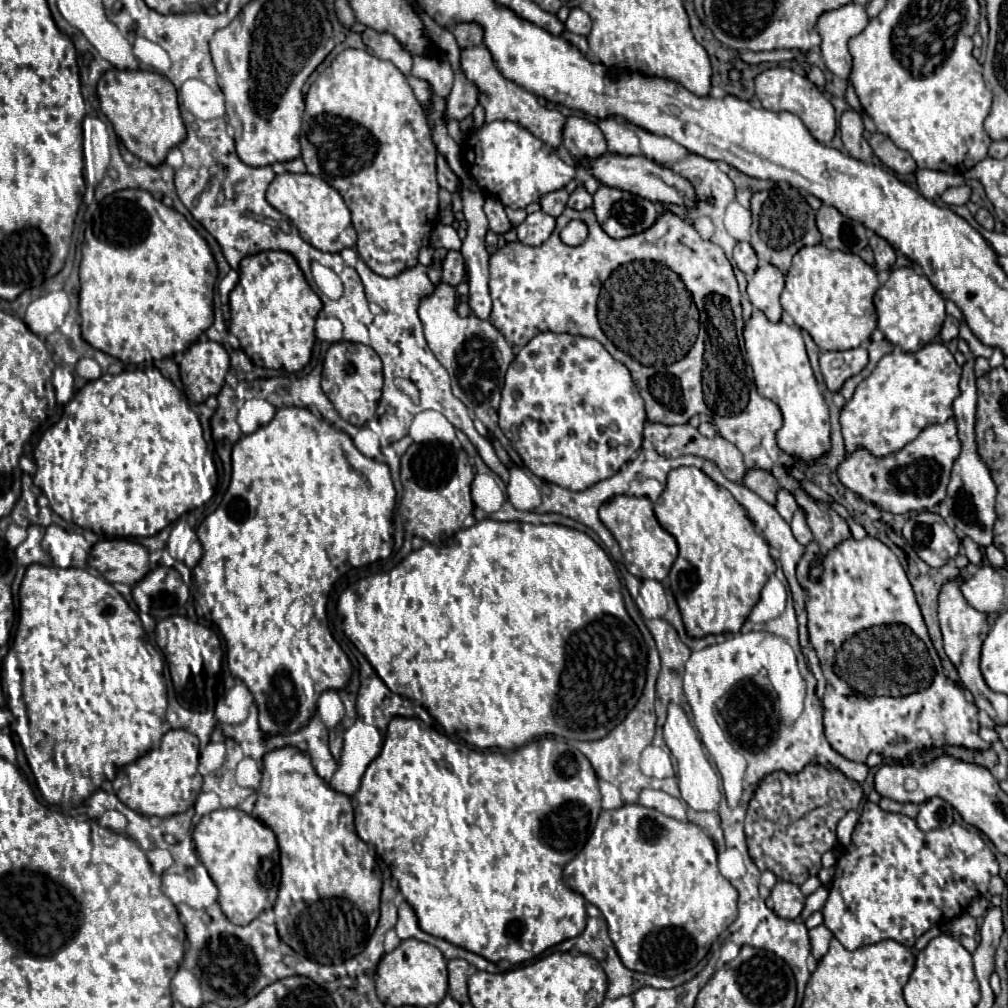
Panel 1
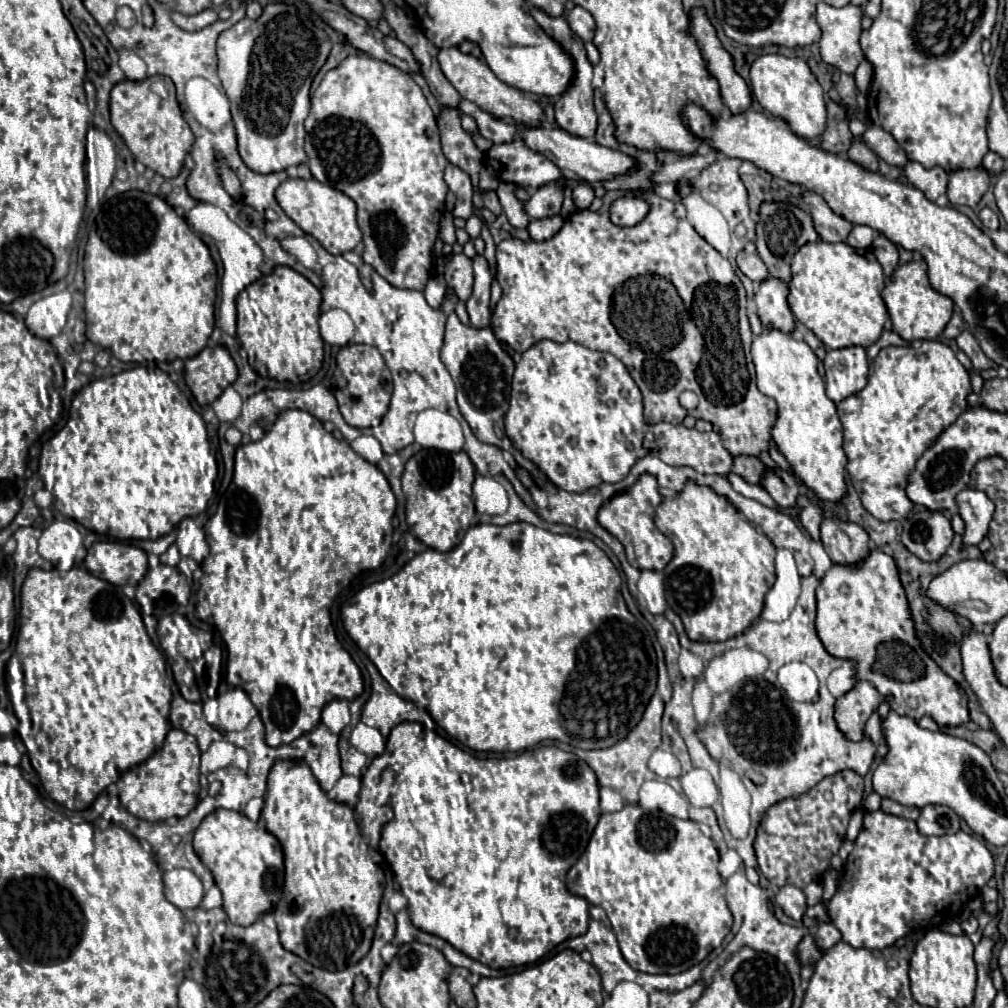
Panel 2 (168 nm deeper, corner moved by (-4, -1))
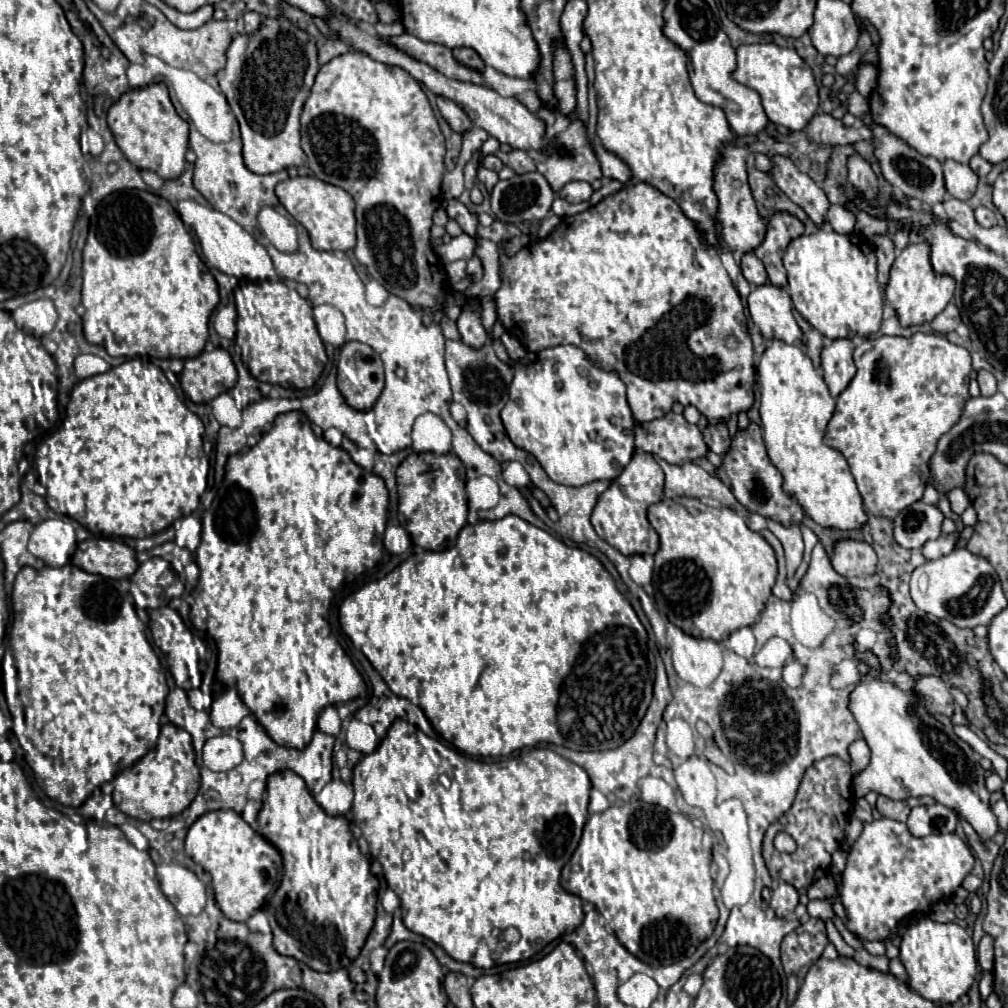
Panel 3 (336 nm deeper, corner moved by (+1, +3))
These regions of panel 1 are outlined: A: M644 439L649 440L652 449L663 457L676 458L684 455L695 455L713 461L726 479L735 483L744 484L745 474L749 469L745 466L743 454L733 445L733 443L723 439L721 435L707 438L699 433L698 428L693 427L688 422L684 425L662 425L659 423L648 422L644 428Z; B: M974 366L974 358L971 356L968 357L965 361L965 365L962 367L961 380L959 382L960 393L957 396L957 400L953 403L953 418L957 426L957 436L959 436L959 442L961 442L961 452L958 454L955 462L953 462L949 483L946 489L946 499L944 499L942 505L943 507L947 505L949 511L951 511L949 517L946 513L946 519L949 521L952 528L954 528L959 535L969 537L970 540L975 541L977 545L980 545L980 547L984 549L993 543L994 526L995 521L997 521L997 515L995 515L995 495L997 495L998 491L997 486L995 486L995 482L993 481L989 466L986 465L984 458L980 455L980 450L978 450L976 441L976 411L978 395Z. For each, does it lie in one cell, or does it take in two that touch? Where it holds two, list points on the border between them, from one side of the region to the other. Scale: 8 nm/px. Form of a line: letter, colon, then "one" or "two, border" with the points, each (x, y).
A: one
B: one

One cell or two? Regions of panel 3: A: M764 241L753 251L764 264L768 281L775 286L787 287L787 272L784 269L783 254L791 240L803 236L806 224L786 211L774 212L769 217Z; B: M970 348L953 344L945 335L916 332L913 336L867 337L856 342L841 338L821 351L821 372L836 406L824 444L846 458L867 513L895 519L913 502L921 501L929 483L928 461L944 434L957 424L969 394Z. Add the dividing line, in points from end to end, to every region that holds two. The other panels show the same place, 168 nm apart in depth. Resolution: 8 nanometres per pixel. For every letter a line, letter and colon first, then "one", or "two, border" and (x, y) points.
A: one
B: two, border (856, 342), (852, 354), (856, 371), (852, 379), (837, 396), (837, 399)

